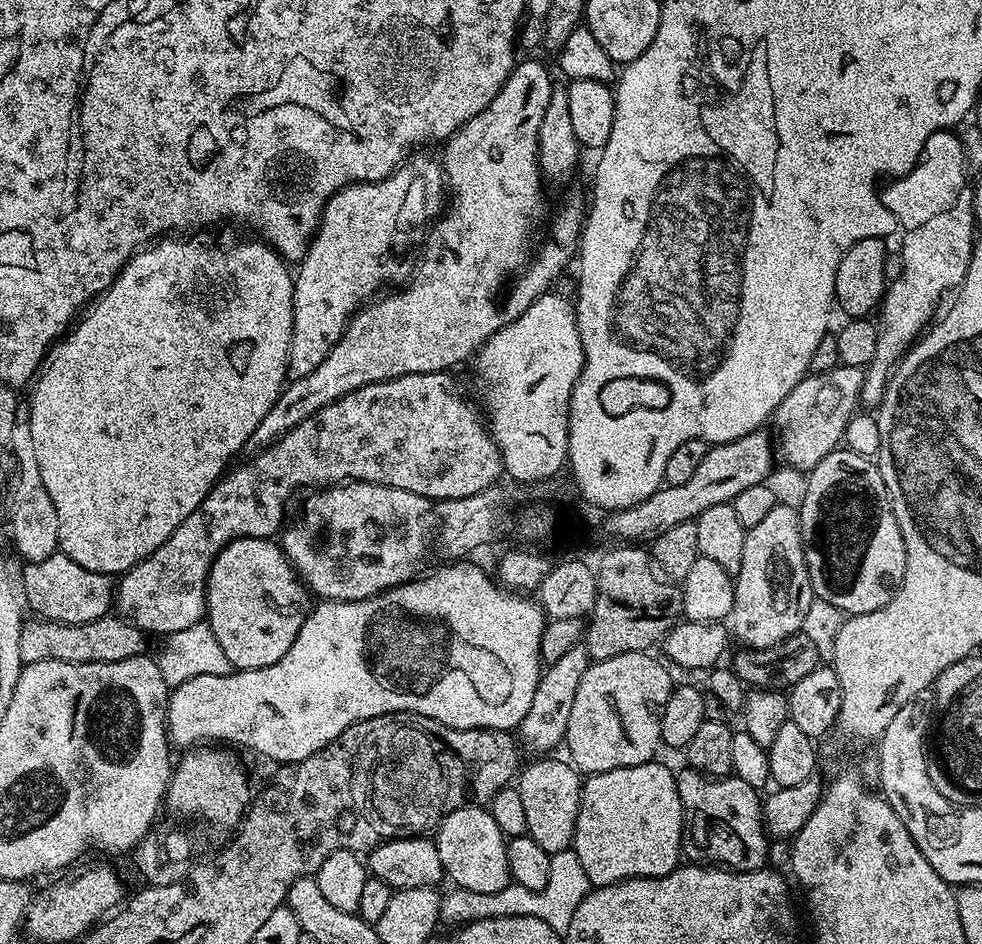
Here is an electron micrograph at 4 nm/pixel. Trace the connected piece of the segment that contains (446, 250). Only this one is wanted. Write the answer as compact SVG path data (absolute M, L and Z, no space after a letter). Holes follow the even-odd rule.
M521 59L516 67L513 68L512 74L502 86L502 90L498 90L498 94L490 102L490 106L486 110L482 110L474 118L470 118L453 136L448 137L443 145L443 148L445 148L444 160L442 159L442 176L443 179L448 179L448 184L452 187L452 205L449 206L448 213L436 225L434 225L435 223L431 225L431 228L433 227L432 233L429 234L428 241L424 244L424 257L421 258L420 265L416 268L416 277L401 292L396 292L393 296L381 295L379 298L373 299L367 306L361 307L349 320L348 328L342 334L342 338L338 338L338 342L332 347L330 354L326 354L326 358L322 358L322 362L318 362L318 366L314 366L314 370L310 370L310 374L298 376L287 381L286 386L281 388L280 396L274 402L274 406L270 406L270 410L266 410L266 418L262 418L262 422L258 422L258 426L254 426L254 434L250 434L250 438L244 443L243 451L245 453L255 454L261 452L264 448L268 448L279 436L284 436L294 426L298 426L298 422L302 422L306 418L313 416L318 410L322 410L322 406L341 400L343 396L358 390L362 386L382 382L383 380L393 380L406 374L448 372L452 370L455 364L460 364L466 359L469 361L492 335L498 330L502 330L502 326L514 322L514 318L518 318L518 314L525 312L539 296L544 295L555 285L556 280L567 269L564 267L567 266L568 259L571 256L573 259L577 255L580 233L584 227L586 204L585 201L583 204L578 197L572 196L557 210L556 217L552 220L552 237L541 246L540 253L528 264L528 239L532 236L532 219L535 218L536 211L540 208L540 184L542 185L540 163L538 162L538 126L542 126L542 114L546 114L546 106L550 106L550 94L553 87L552 76L548 73L548 68L542 61ZM511 276L516 277L513 278L512 285L509 286L504 300L500 300L500 295L503 294L504 287L507 286L508 279Z

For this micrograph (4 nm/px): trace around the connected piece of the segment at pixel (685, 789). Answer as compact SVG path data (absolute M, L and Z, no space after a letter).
M691 766L676 772L676 785L684 807L682 852L689 861L733 872L758 872L768 864L770 837L764 830L764 805L757 788L735 774L708 776Z

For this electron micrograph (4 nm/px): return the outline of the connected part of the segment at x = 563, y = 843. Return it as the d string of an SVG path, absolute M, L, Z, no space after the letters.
M552 758L533 759L536 761L519 773L518 789L522 798L523 812L526 814L528 828L526 835L534 838L534 842L538 842L542 850L551 854L566 852L572 848L580 809L582 776L567 759L564 759L565 761L548 759Z

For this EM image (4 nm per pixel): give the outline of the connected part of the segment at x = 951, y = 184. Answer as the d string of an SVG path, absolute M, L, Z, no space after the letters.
M951 129L936 131L924 143L924 155L920 163L916 164L906 175L893 179L881 191L881 200L903 230L918 229L923 223L942 214L949 209L954 201L965 189L963 139Z

